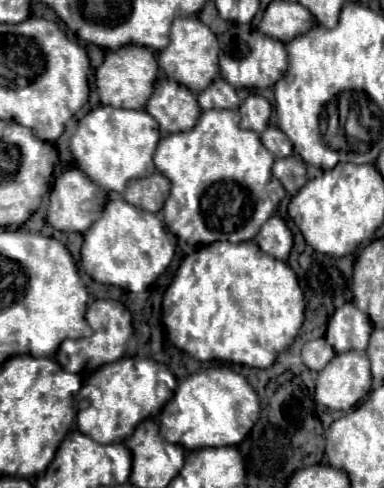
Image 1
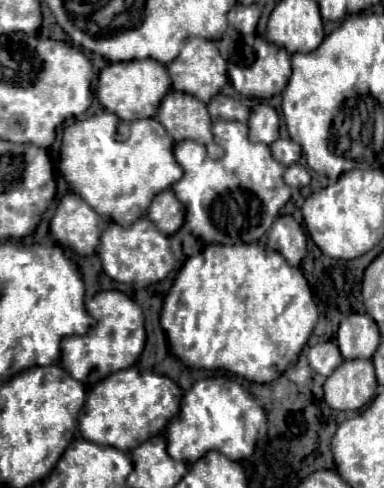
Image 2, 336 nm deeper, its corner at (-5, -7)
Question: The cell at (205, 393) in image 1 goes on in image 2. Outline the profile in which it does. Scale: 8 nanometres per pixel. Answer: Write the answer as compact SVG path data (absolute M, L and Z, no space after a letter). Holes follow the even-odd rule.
M209 377L197 381L181 401L181 411L167 427L167 453L173 459L195 463L207 451L215 449L229 459L247 459L259 439L259 429L265 425L265 411L237 381L229 377Z

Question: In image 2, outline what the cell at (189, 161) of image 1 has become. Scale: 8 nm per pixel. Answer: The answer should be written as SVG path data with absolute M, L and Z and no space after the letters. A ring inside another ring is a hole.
M215 121L213 141L225 151L217 161L209 159L203 143L181 141L175 145L175 159L183 169L183 177L171 189L185 207L185 225L205 243L233 245L259 241L291 199L291 189L283 181L285 167L273 159L269 145L249 141L247 123Z

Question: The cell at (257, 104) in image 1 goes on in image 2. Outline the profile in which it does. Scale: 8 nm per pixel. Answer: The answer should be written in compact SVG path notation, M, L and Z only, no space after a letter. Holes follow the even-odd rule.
M257 103L251 107L249 117L249 139L261 143L273 143L279 137L279 117L271 105Z

